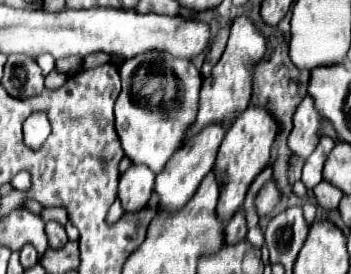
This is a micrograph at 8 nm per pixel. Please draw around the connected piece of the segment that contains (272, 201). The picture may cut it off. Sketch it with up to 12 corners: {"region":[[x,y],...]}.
{"region":[[273,177],[259,191],[255,205],[259,215],[269,215],[281,193]]}

